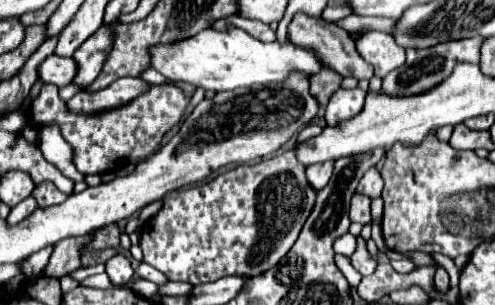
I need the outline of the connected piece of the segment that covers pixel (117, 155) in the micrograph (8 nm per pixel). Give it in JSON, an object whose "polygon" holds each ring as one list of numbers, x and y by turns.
{"polygon":[[44,83,40,95,32,101,26,111,26,121,34,125,58,123,64,141,72,147,72,163,82,175,102,175,114,173,128,163,142,163,152,153,162,147,162,139,176,125,184,121,184,113,190,105,190,95,184,93,174,83,150,85,146,95,134,99,134,103,126,103,126,107,114,107,114,111,104,111,104,115,74,115,66,107,66,101,60,99,58,87]]}

